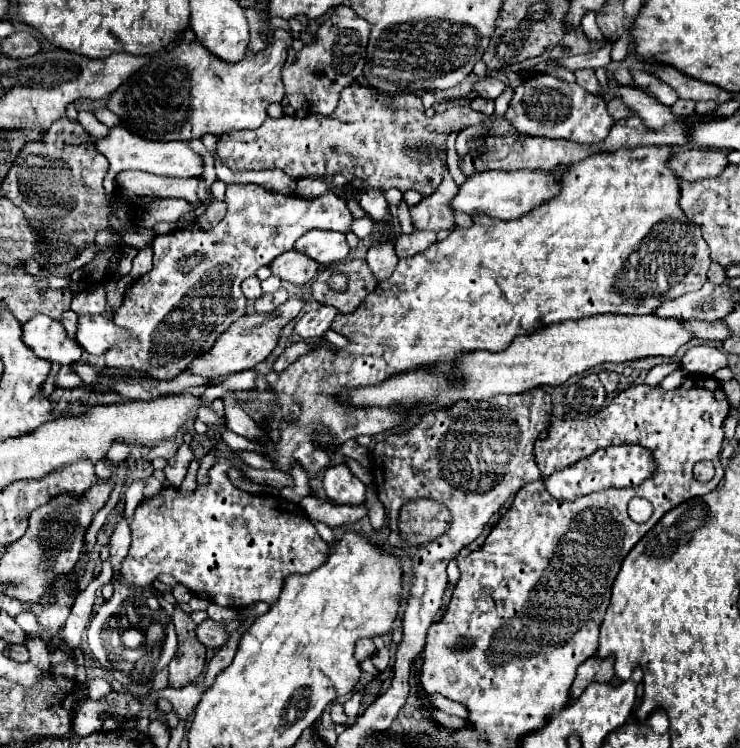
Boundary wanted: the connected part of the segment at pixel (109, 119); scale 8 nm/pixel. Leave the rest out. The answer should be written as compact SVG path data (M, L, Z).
M95 109L93 113L95 113L97 119L99 119L103 125L107 125L107 127L115 127L115 125L119 125L119 119L117 119L109 109Z

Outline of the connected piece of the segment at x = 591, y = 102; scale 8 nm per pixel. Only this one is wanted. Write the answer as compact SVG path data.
M545 73L525 79L515 87L505 119L521 135L571 139L577 143L599 143L607 137L613 125L613 119L609 117L605 109L605 101L601 97L591 95L589 91L581 89L577 83L565 83Z

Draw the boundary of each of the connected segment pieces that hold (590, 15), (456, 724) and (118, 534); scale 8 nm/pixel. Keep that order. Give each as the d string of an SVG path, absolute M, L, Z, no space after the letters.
M587 11L587 13L583 15L581 27L583 27L585 35L587 35L591 41L601 41L601 39L603 39L603 33L599 31L599 27L597 27L597 23L595 23L595 13L593 13L593 11Z
M441 710L429 711L429 716L435 722L452 730L458 730L468 726L468 723L465 719L462 719L455 715L447 714Z
M121 515L113 535L111 535L111 563L113 563L113 577L119 577L119 569L117 565L121 563L121 557L125 557L125 553L129 551L131 545L131 529L127 523L127 517Z

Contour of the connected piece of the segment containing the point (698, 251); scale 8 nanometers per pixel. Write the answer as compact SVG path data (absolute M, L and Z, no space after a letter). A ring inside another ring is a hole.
M635 147L635 149L617 149L613 153L593 153L589 155L585 161L581 163L573 163L567 167L567 171L561 175L561 191L547 203L537 205L535 209L531 209L529 213L525 213L519 219L513 221L503 221L503 219L495 219L495 217L485 217L485 215L475 215L473 217L473 225L463 229L457 227L455 231L451 231L451 235L443 241L435 241L431 247L427 247L425 251L419 251L417 255L413 255L411 259L401 259L395 273L377 283L377 289L349 315L345 315L345 321L337 321L337 325L333 325L333 329L341 335L345 335L351 345L341 349L337 355L331 355L329 349L319 349L313 351L305 357L301 357L299 361L291 363L287 367L287 371L281 373L281 377L271 385L273 391L279 393L279 409L281 409L281 419L279 419L279 409L275 411L275 417L269 421L269 431L265 433L271 443L267 445L267 453L269 459L275 461L277 469L281 471L289 471L289 467L299 461L305 471L317 473L319 469L327 467L329 461L329 453L333 453L333 449L341 443L345 443L347 439L353 439L357 435L377 435L385 429L393 429L395 425L401 423L401 413L405 411L403 407L395 407L395 411L391 413L389 409L381 409L381 407L343 407L339 405L333 395L339 393L345 387L357 387L357 385L375 385L381 379L399 373L399 371L409 371L409 369L417 369L417 367L425 367L425 365L445 365L449 363L457 351L475 351L475 349L487 349L487 351L503 351L509 347L509 343L517 337L517 335L529 335L535 329L541 329L541 325L551 325L551 323L561 323L567 319L581 319L581 317L591 317L591 315L599 315L599 313L653 313L653 309L657 309L657 305L661 305L663 301L669 299L677 299L685 293L697 291L707 283L707 269L711 265L711 257L709 257L709 247L701 235L701 227L691 223L689 217L683 213L683 209L679 207L679 199L681 199L681 189L679 183L681 179L669 169L669 159L673 155L673 147Z

